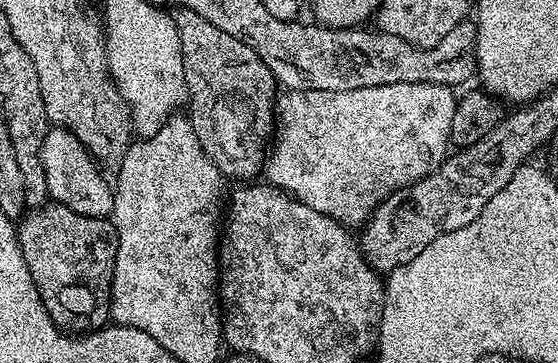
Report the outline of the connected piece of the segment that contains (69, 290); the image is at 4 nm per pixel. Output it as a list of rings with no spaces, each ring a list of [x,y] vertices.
[[[45,204],[29,209],[27,213],[19,219],[16,239],[22,248],[22,256],[26,260],[26,268],[32,277],[32,283],[38,288],[38,296],[46,308],[50,320],[61,330],[73,335],[79,336],[94,330],[102,330],[109,325],[110,315],[112,313],[112,281],[114,280],[114,264],[116,263],[116,253],[118,252],[118,240],[116,239],[116,229],[114,224],[108,218],[91,218],[82,216],[78,212],[70,212],[70,208],[57,206],[55,204]]]

